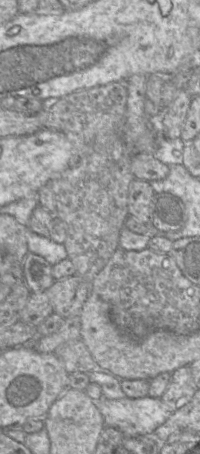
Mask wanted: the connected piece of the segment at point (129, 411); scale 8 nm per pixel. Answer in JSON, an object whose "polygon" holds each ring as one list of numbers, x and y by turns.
{"polygon":[[145,396,143,398,128,398,96,401,105,426,119,430,126,437,153,436,156,428,161,426,172,414,160,398]]}

